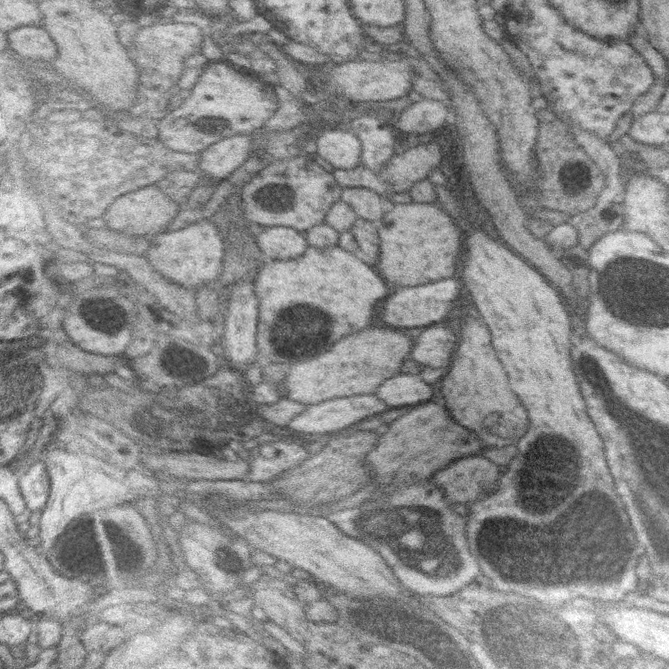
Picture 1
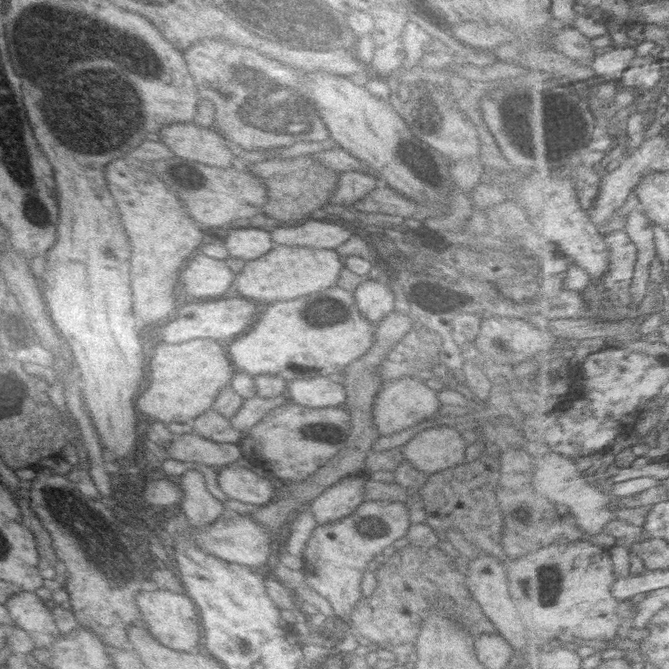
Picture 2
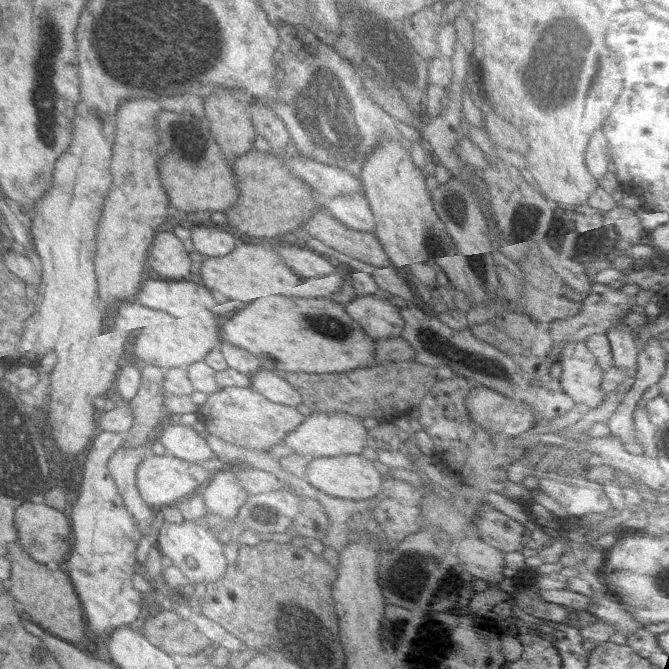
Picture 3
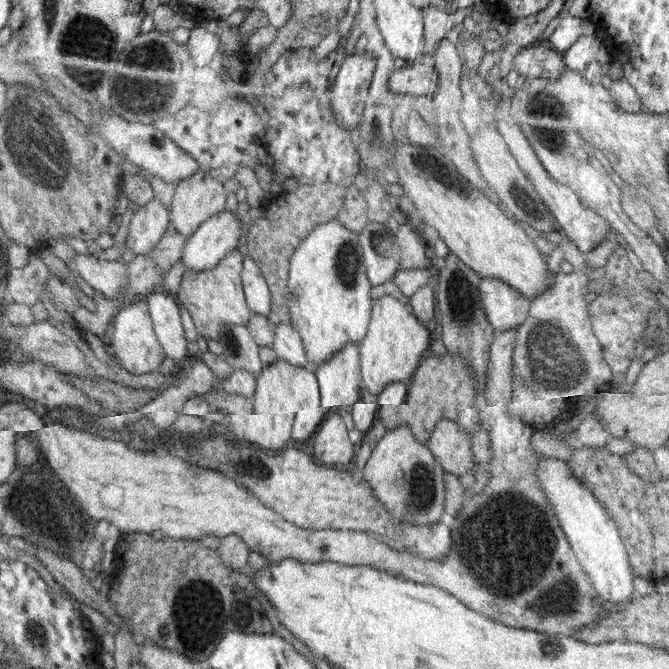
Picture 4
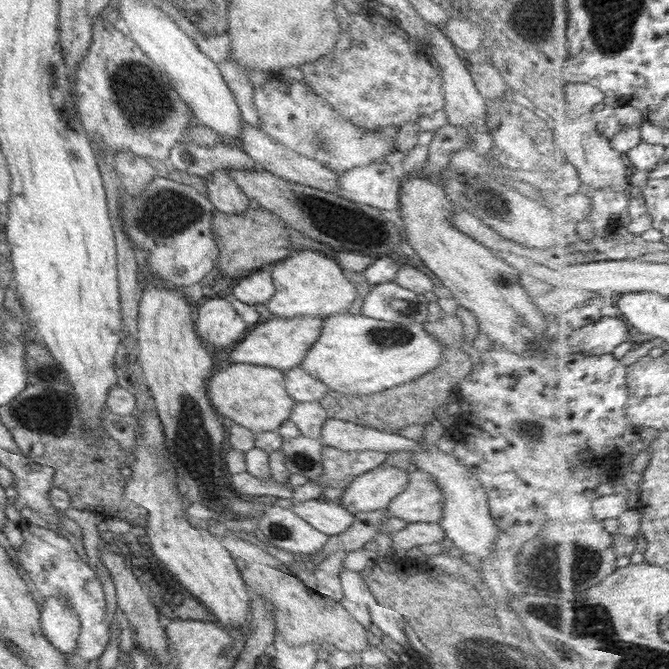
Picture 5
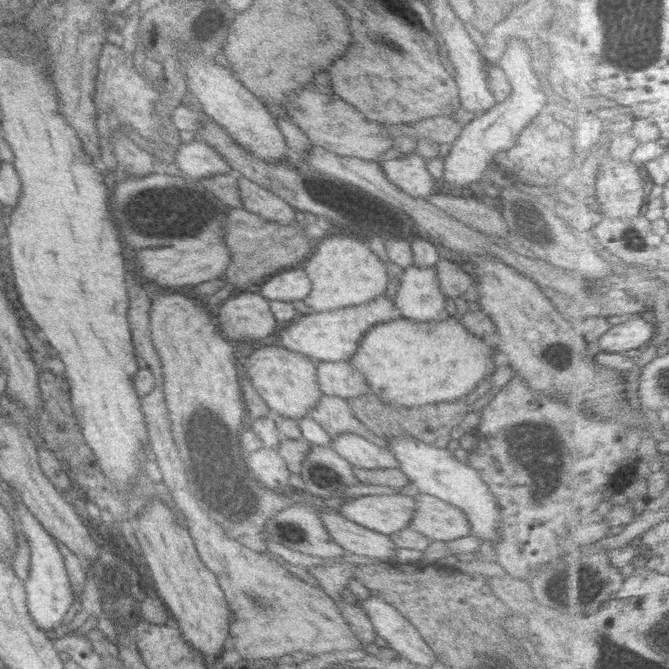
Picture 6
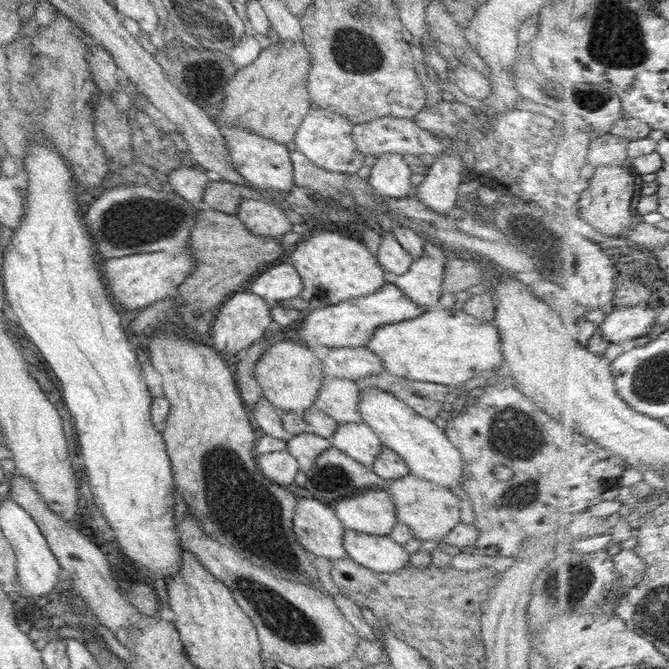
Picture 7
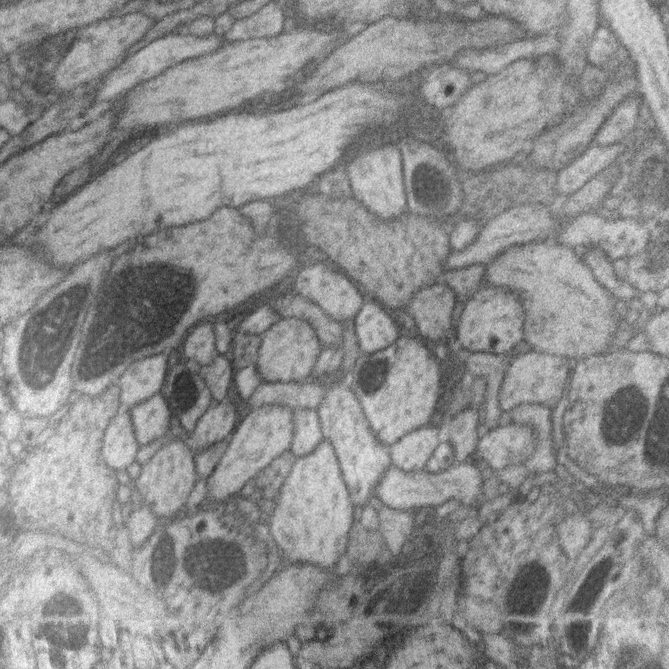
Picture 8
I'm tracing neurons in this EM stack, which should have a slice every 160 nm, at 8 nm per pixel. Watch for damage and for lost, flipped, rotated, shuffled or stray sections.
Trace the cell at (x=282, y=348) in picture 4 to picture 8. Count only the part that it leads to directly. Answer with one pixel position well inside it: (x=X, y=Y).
(x=306, y=434)

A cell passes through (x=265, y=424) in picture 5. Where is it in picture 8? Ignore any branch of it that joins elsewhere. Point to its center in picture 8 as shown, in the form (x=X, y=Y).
(x=287, y=350)

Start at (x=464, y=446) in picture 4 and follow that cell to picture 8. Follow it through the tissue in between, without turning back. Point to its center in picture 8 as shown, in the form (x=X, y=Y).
(x=431, y=308)

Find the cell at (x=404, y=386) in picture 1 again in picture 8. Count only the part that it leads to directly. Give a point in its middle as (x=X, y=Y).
(x=373, y=327)

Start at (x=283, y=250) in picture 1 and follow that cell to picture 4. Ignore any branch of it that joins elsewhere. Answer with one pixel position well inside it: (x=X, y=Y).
(x=255, y=289)

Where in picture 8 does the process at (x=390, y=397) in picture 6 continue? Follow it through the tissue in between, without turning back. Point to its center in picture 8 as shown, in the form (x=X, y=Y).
(x=311, y=519)

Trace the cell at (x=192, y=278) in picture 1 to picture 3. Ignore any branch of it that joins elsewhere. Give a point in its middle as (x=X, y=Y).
(x=329, y=435)

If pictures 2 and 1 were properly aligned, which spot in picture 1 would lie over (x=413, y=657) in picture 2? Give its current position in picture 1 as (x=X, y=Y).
(x=120, y=12)

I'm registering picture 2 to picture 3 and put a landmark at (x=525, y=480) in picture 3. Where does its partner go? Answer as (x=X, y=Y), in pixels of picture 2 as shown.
(x=579, y=384)

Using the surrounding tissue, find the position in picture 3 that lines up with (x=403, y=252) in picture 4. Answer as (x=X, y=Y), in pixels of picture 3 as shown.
(x=402, y=290)

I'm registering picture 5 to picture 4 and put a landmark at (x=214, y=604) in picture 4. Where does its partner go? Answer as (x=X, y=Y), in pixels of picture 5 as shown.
(x=53, y=397)

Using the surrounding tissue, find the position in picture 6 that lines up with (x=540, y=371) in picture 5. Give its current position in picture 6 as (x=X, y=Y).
(x=554, y=380)

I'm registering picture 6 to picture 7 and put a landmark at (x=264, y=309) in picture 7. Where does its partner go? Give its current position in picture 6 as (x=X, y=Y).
(x=273, y=312)

